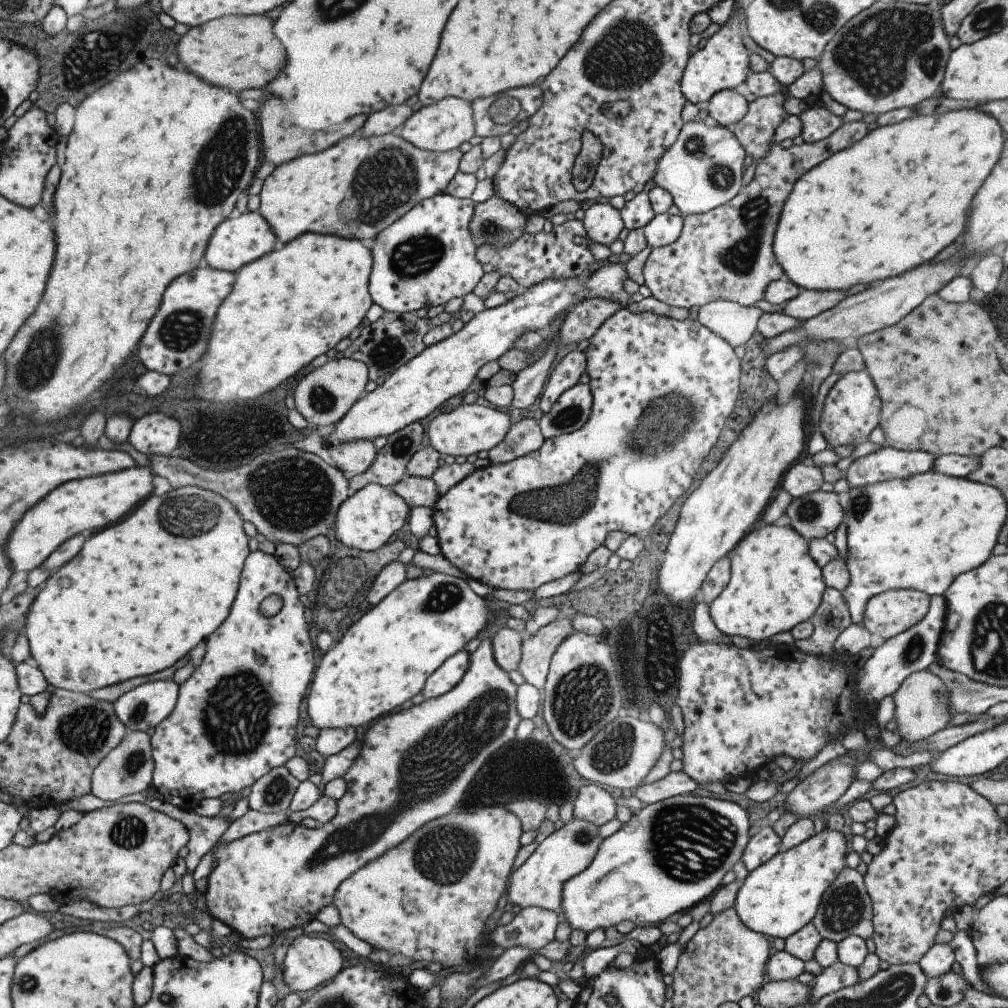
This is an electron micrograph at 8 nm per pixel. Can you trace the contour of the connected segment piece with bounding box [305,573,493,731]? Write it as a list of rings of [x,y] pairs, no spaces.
[[[433,573],[429,576],[421,576],[414,580],[405,580],[400,586],[397,586],[392,592],[389,592],[383,600],[373,607],[365,614],[361,615],[347,631],[341,636],[341,640],[335,643],[332,648],[323,654],[319,665],[313,672],[313,679],[309,684],[309,692],[307,692],[307,704],[305,704],[305,712],[311,721],[311,725],[319,731],[322,729],[345,729],[345,728],[359,728],[359,726],[369,726],[380,717],[395,712],[400,709],[401,704],[407,702],[418,694],[427,681],[427,678],[433,673],[443,662],[463,649],[463,646],[469,640],[475,638],[481,628],[488,624],[488,621],[493,618],[492,612],[487,608],[483,597],[477,596],[471,588],[467,585],[467,580],[456,578],[452,575],[443,575],[442,573]]]

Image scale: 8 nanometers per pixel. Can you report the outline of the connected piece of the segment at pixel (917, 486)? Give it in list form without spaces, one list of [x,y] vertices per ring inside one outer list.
[[[933,470],[902,480],[892,479],[862,488],[851,488],[846,494],[838,496],[838,502],[842,507],[842,522],[845,523],[845,530],[847,531],[847,556],[845,556],[845,558],[847,559],[846,570],[848,573],[848,586],[845,586],[845,589],[840,591],[840,596],[845,602],[850,622],[855,625],[862,625],[864,607],[869,601],[869,598],[883,593],[884,591],[912,589],[923,592],[928,596],[943,595],[945,590],[951,585],[951,582],[953,582],[959,574],[978,568],[987,560],[996,544],[999,530],[1004,524],[1007,515],[1005,500],[997,488],[978,484],[977,482],[970,482],[965,478],[938,474]]]

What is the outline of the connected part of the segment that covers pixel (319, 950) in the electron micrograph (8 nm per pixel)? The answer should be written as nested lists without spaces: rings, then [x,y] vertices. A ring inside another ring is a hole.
[[[306,933],[299,934],[289,942],[281,965],[283,966],[283,982],[292,990],[292,993],[297,994],[325,984],[344,968],[340,951],[329,940],[321,936],[309,936]]]

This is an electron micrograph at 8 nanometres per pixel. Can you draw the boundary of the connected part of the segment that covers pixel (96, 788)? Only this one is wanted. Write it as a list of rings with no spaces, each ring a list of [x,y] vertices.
[[[127,731],[122,742],[107,752],[102,762],[95,766],[90,777],[90,794],[103,802],[115,802],[129,794],[145,793],[152,782],[152,759],[150,756],[150,737],[146,732]]]

